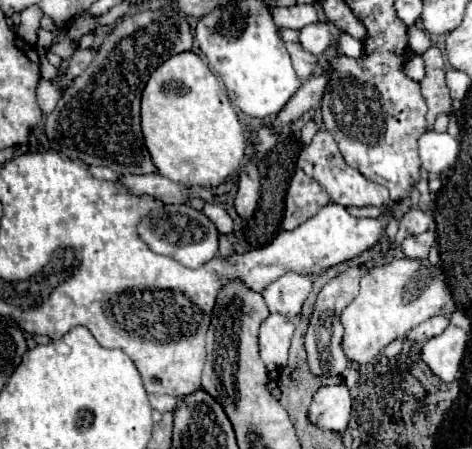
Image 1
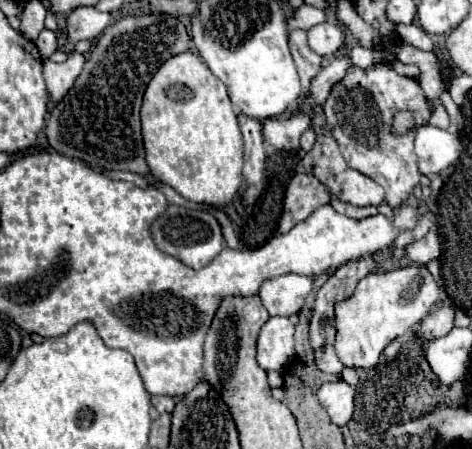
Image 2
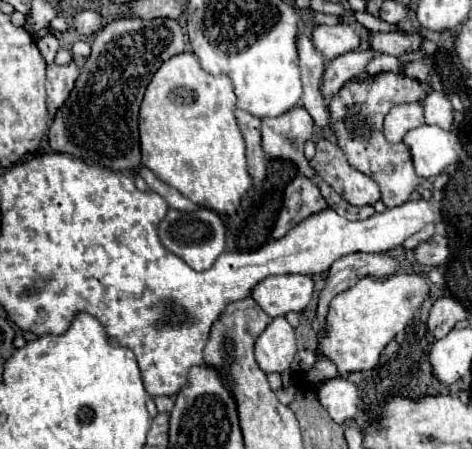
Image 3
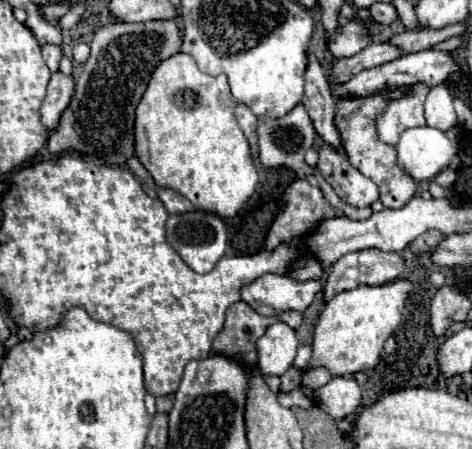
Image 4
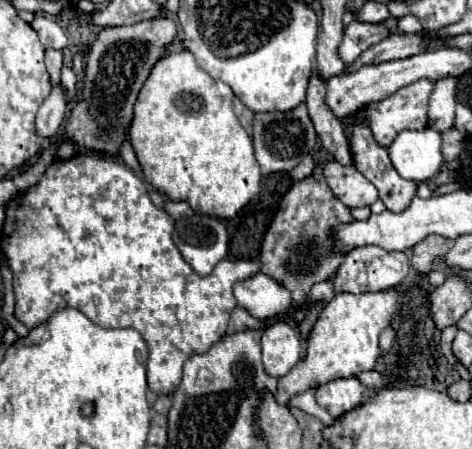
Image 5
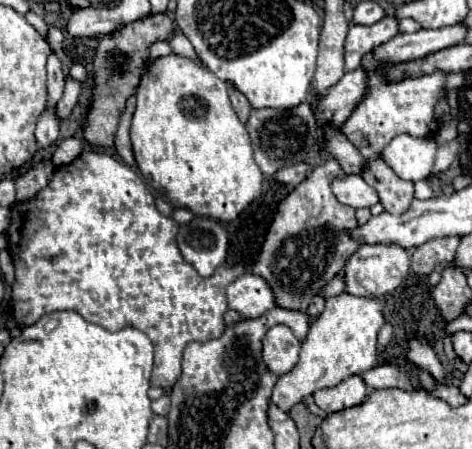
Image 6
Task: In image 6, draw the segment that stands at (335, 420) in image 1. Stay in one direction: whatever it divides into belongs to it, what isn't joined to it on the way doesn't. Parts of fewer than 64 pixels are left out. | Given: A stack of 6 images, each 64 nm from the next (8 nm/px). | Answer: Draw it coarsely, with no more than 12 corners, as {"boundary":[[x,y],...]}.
{"boundary":[[362,376],[314,392],[324,412],[338,412],[366,400]]}

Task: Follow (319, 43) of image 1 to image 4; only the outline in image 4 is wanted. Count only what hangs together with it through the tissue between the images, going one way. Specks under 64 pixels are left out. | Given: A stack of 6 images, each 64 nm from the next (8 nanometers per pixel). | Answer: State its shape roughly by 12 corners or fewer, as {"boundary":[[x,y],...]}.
{"boundary":[[348,22],[336,30],[328,50],[350,58],[372,42],[370,28]]}

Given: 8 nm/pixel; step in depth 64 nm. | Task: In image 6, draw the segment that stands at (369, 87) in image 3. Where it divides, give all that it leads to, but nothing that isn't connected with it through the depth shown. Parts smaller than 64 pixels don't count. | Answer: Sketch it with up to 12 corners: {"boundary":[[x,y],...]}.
{"boundary":[[382,158],[362,178],[390,214],[404,214],[414,184],[400,180]]}

